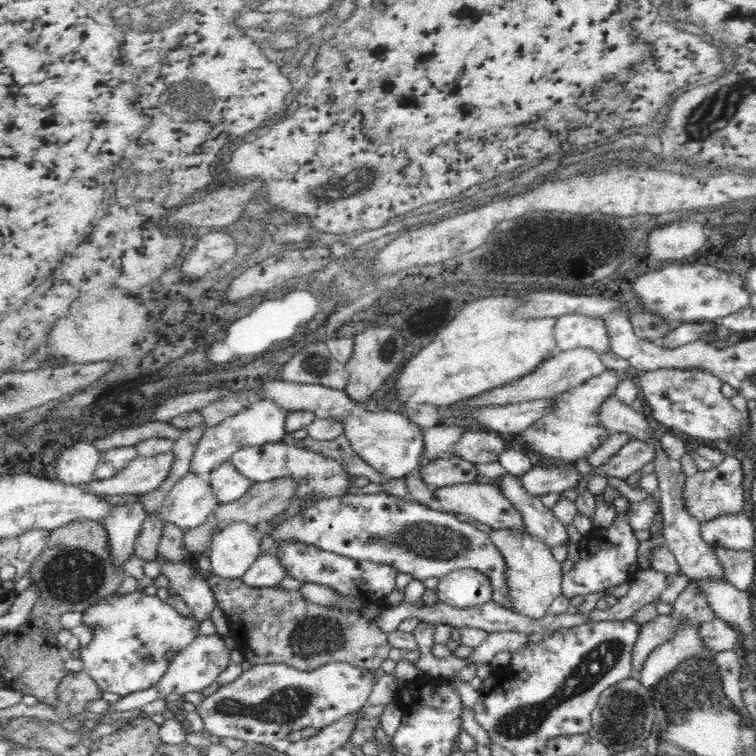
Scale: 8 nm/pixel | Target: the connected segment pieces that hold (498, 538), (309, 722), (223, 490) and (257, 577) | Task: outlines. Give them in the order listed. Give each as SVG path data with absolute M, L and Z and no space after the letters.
M504 528L492 529L489 538L506 559L506 574L504 575L510 587L508 597L514 603L510 610L534 619L546 616L552 601L562 595L561 586L564 578L562 564L556 561L550 547L527 532L515 534L510 529Z
M329 662L311 671L287 664L253 664L249 670L242 671L234 681L220 685L215 692L209 692L210 696L199 704L197 712L204 721L204 730L210 735L220 739L238 739L246 744L269 746L276 740L286 739L292 732L306 728L320 730L350 714L359 713L368 704L374 684L374 671L350 663Z
M224 461L213 468L207 479L220 503L238 500L248 492L253 483L234 467L232 461Z
M261 554L244 573L242 581L253 587L273 587L287 576L285 568L274 554Z

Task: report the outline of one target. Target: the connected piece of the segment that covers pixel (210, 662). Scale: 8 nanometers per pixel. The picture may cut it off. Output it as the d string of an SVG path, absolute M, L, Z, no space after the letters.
M217 632L211 635L199 634L183 651L180 651L170 662L169 667L163 674L163 677L150 688L132 692L124 696L120 701L110 704L108 713L138 711L142 706L154 702L158 699L164 699L170 692L175 692L182 698L186 692L201 692L208 690L208 687L216 681L216 677L224 670L230 662L230 650L224 643L224 638Z

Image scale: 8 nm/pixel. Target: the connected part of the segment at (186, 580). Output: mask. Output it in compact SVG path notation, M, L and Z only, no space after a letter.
M156 559L160 563L161 574L168 578L168 587L174 588L176 594L184 599L198 622L208 622L209 625L210 613L217 602L206 575L195 566L193 560L170 562Z

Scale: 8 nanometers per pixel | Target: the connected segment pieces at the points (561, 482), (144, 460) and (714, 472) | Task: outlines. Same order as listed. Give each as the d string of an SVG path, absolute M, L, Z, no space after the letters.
M569 465L568 469L537 467L525 472L522 476L522 485L528 493L541 496L549 492L562 493L570 488L577 488L582 480L580 473Z
M173 451L143 457L138 455L130 464L123 468L116 476L108 480L92 479L86 484L78 487L96 496L107 495L136 495L156 490L166 478L170 468L174 465Z
M726 455L724 460L707 471L689 476L684 484L684 505L692 516L700 521L710 520L722 514L740 514L744 510L744 472L742 462L736 456Z

